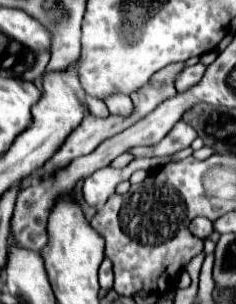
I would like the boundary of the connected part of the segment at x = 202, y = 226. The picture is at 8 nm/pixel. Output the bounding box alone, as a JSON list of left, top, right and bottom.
[189,217,213,239]

